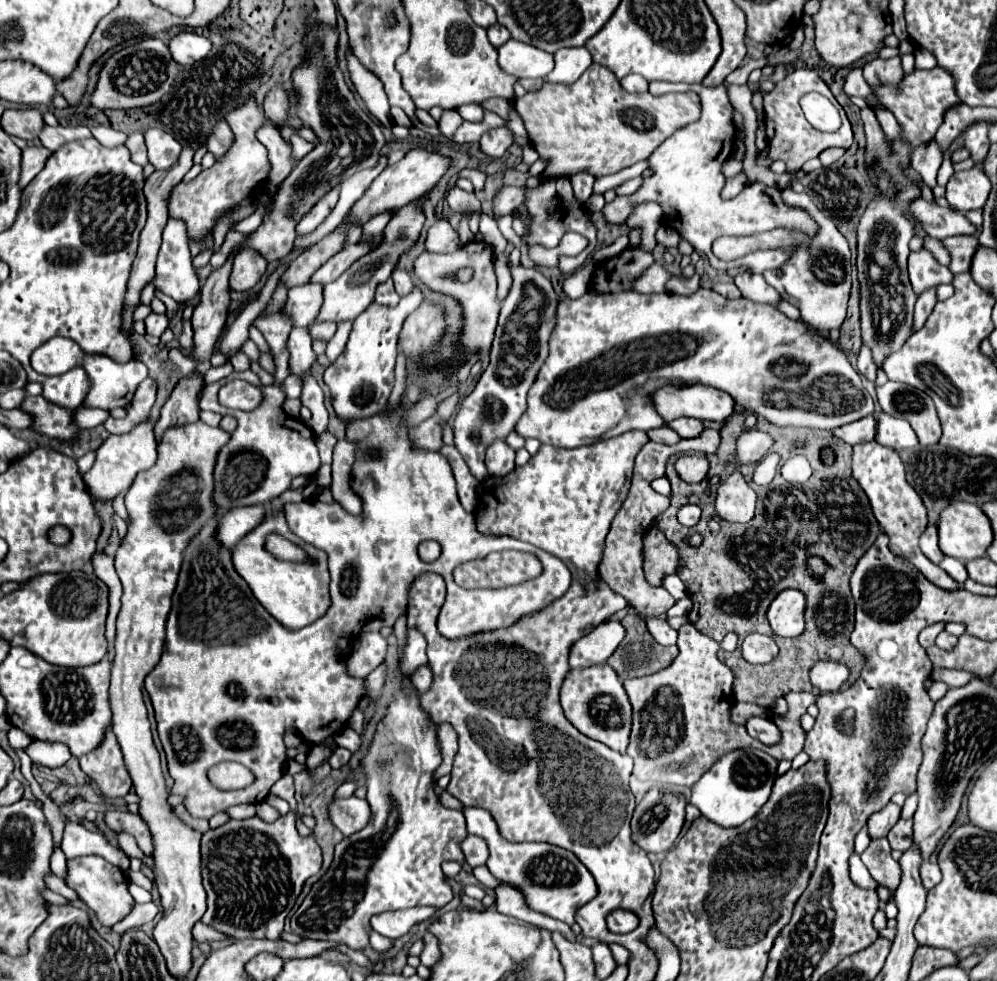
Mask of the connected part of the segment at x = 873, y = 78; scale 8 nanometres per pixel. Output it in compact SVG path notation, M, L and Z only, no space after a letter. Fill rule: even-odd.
M895 56L895 58L887 58L887 60L881 60L881 58L873 58L869 60L865 66L863 66L863 76L865 80L875 86L877 80L881 84L897 84L901 82L903 78L903 68L901 68L901 58Z

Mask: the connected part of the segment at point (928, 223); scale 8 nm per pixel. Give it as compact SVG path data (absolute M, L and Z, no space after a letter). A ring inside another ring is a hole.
M917 198L913 204L909 204L909 214L931 238L943 240L959 234L977 234L977 228L961 212L941 208L923 198Z

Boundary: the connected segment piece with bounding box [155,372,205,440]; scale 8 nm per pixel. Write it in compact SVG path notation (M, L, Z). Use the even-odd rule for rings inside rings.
M191 372L183 376L173 388L169 400L161 408L161 418L155 424L157 440L163 436L163 432L169 426L181 426L181 424L191 424L199 420L199 400L197 398L199 398L201 388L197 388L195 384L197 378L201 378L201 382L205 384L203 374Z

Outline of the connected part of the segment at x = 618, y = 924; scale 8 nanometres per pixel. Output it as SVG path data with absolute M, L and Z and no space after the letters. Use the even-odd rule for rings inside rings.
M613 910L607 916L607 928L615 934L627 934L633 928L637 928L637 924L639 924L637 916L629 910Z

